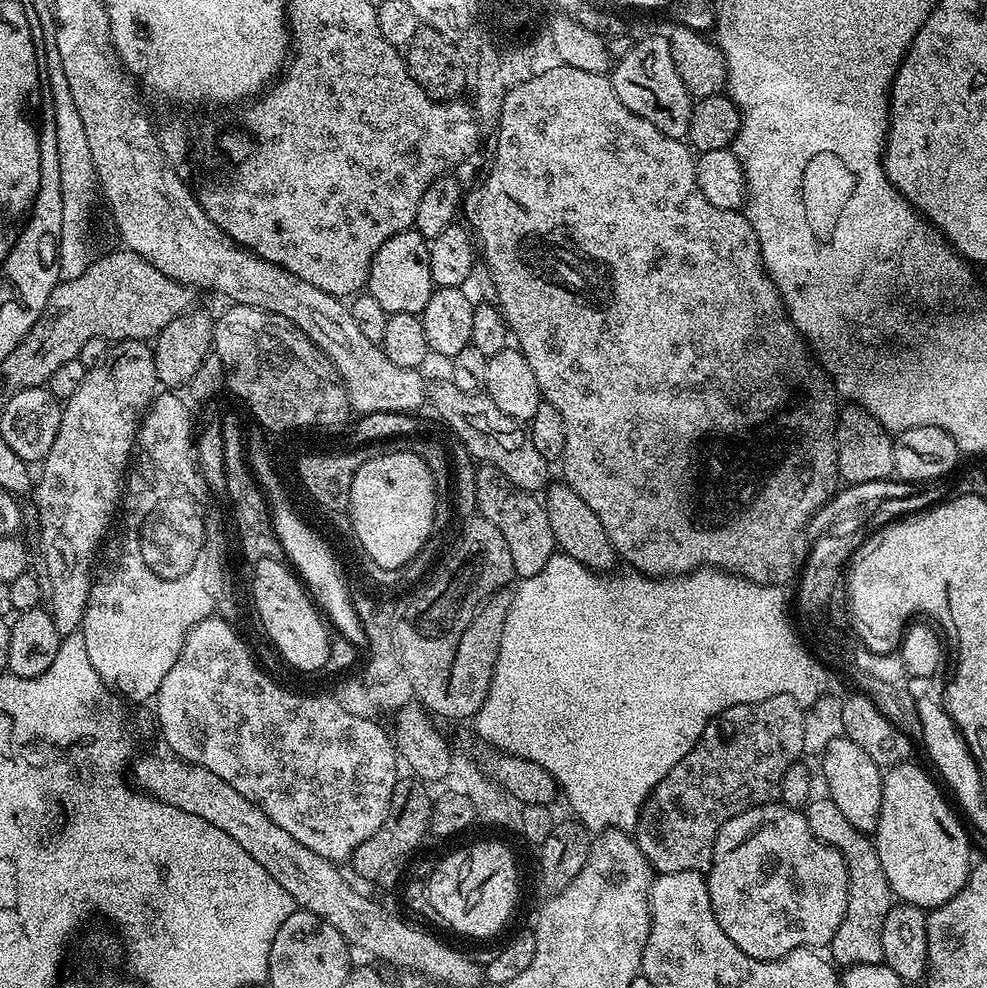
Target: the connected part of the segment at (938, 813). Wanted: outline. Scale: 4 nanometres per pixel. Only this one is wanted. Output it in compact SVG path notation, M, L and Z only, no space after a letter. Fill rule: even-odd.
M912 763L898 764L883 773L882 806L874 843L893 897L931 910L954 898L967 882L970 871L968 836L960 825L961 817L952 813L953 805L944 801L941 785Z

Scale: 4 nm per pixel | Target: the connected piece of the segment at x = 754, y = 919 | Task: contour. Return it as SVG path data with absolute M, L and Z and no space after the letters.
M773 802L764 804L764 814L766 814L766 820L758 822L758 828L754 828L756 834L746 836L740 844L736 842L738 828L734 828L734 842L732 842L732 830L728 830L728 832L722 829L718 830L718 838L714 842L714 850L712 851L712 866L706 873L710 902L712 903L714 914L718 918L718 926L722 926L722 930L728 935L730 942L734 942L734 946L738 946L738 950L742 950L755 960L779 960L780 957L788 956L799 948L823 949L823 944L824 947L831 945L834 934L846 914L846 906L848 905L848 871L846 870L846 862L837 848L832 848L829 844L824 844L818 838L814 838L814 834L808 829L808 823L803 811L788 808L787 805L781 802Z

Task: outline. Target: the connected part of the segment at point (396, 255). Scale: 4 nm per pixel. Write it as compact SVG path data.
M415 230L394 234L378 250L368 275L367 291L378 298L378 303L389 312L423 313L434 291L430 274L430 244Z

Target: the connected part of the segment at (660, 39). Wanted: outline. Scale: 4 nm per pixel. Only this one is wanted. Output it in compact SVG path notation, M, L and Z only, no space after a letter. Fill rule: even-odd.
M667 35L640 36L630 52L615 61L610 79L618 102L622 102L626 110L638 114L638 118L646 118L646 122L658 126L658 130L670 138L684 140L687 137L694 97L674 70Z

